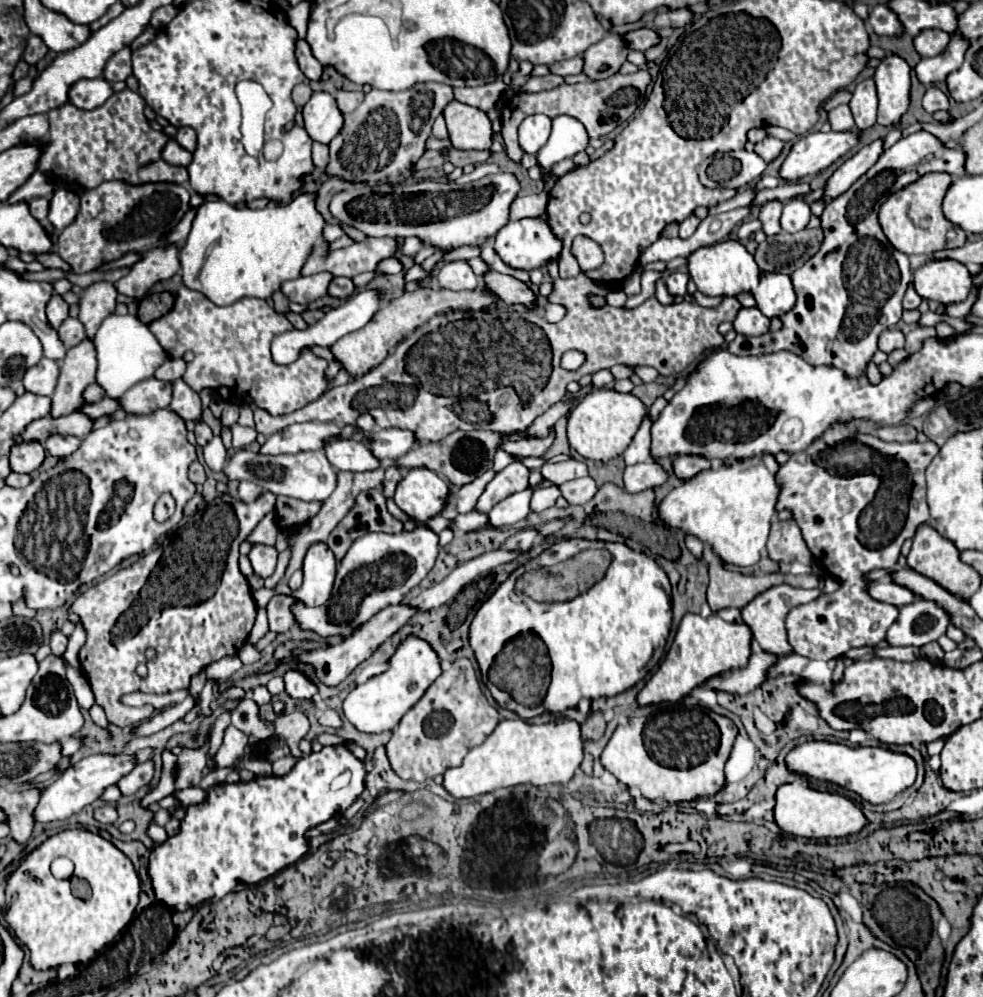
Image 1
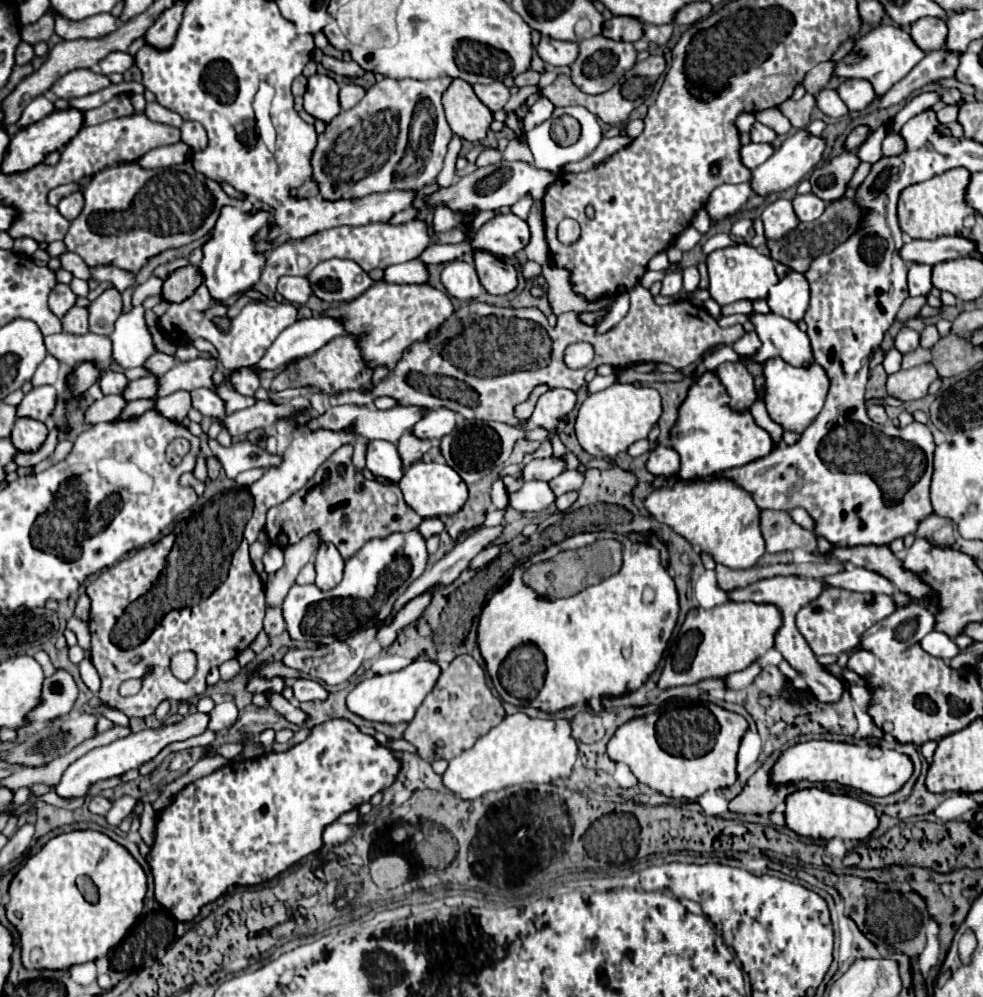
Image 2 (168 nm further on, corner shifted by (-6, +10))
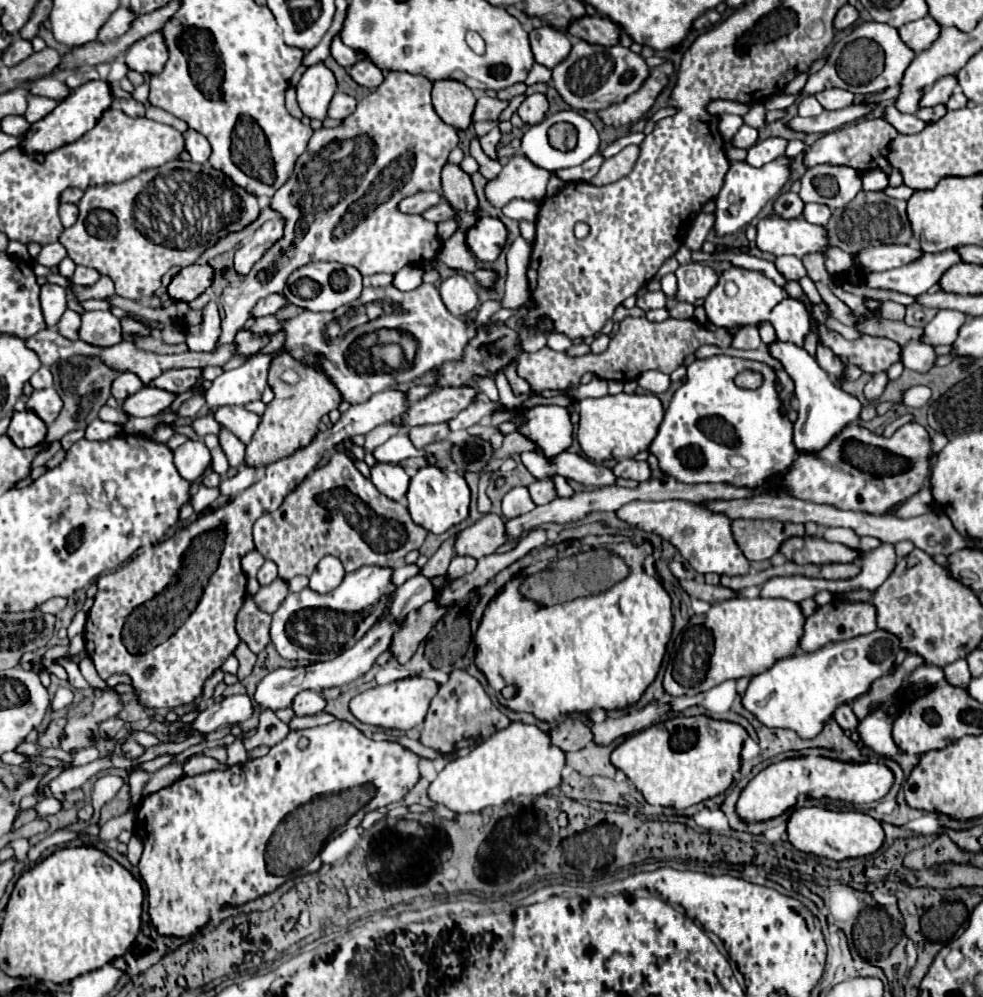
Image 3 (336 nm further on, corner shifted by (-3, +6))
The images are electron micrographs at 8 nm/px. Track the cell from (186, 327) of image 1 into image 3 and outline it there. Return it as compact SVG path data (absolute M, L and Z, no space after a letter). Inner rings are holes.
M241 328L235 336L235 356L255 356L259 354L267 344L269 344L269 336L257 336L247 328Z

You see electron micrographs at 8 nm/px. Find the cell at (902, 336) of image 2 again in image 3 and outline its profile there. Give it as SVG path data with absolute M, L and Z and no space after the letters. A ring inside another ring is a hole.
M909 340L901 348L901 362L905 364L905 368L927 372L933 366L933 360L935 360L933 346L925 344L921 340Z

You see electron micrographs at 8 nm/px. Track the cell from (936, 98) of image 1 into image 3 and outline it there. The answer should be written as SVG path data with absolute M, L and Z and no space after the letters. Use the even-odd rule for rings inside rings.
M957 86L957 90L953 90L953 94L951 94L951 98L949 98L949 102L945 104L947 106L947 110L959 110L959 108L963 108L967 104L967 98L965 98L965 94L961 92L961 88Z

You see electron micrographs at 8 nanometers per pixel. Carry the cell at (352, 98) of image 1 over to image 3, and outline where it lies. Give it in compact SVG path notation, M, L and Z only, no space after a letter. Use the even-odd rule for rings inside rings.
M335 92L333 100L331 100L331 104L329 104L327 116L329 116L329 118L343 120L343 118L347 118L349 114L353 114L355 106L357 106L357 100L355 100L353 96L343 94L343 92Z

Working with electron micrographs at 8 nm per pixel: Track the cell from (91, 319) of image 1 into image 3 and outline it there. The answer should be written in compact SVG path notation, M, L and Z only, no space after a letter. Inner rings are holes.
M109 310L85 312L81 316L79 336L95 346L113 346L123 340L119 318L115 318Z

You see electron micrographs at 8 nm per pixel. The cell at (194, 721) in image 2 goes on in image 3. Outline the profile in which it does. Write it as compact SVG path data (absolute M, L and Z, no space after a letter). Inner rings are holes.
M247 694L229 696L229 698L223 698L219 702L209 704L189 724L189 730L199 732L199 734L209 734L209 732L215 732L221 726L227 726L227 724L233 726L233 724L247 720L251 716L251 712L253 712L253 706L251 706L251 700L249 700Z

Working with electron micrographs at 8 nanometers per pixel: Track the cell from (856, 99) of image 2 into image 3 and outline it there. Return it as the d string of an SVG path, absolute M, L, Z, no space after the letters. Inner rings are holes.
M837 88L823 90L823 92L815 94L815 98L821 102L821 106L825 110L841 110L841 108L851 106L853 100L855 100L853 92L849 92L849 90L837 90Z

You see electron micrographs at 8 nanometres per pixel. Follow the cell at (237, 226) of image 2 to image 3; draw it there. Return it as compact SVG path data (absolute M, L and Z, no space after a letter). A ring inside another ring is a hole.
M211 300L205 308L203 308L203 322L201 322L201 330L197 332L189 332L187 334L187 346L191 352L211 352L215 348L215 342L219 338L219 306L215 300Z

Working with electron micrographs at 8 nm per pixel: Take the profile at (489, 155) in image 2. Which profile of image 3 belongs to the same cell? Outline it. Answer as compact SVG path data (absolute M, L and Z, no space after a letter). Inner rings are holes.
M473 140L473 142L471 142L471 156L479 162L479 172L481 172L487 180L495 178L495 176L501 172L501 164L499 164L497 160L489 158L489 156L481 150L481 146L479 146L479 142L477 142L477 140Z

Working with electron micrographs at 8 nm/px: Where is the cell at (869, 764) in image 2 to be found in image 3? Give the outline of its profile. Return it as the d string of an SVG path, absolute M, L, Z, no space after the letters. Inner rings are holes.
M799 756L785 758L761 770L743 790L737 812L743 820L769 820L795 806L801 798L833 798L853 804L865 804L881 800L893 786L893 772L879 762L841 762L823 756Z

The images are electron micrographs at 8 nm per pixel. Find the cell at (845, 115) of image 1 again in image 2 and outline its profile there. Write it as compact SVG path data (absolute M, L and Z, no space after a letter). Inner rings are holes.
M824 88L816 94L816 108L832 118L840 118L848 114L848 108L844 106L844 102L840 102L840 96L832 88Z

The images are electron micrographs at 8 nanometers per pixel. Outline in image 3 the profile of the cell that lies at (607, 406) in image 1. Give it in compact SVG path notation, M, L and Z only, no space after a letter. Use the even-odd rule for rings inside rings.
M607 394L603 398L585 398L579 402L577 440L581 450L593 462L633 458L641 450L649 450L657 428L663 420L663 406L655 394Z

